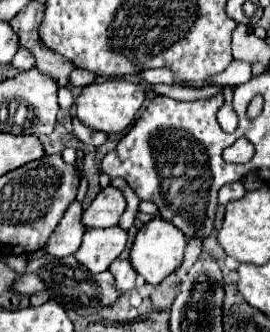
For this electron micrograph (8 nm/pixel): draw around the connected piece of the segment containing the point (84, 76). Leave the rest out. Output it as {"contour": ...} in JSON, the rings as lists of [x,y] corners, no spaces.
{"contour":[[[75,69],[75,71],[71,73],[71,77],[69,77],[69,83],[71,83],[73,87],[85,87],[87,83],[93,83],[95,79],[97,79],[97,73],[87,71],[87,69]]]}

